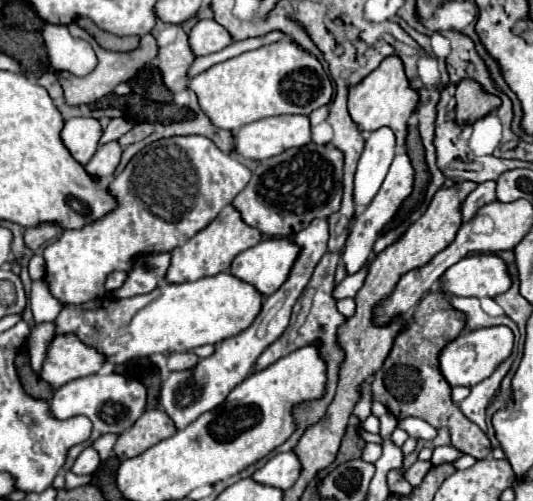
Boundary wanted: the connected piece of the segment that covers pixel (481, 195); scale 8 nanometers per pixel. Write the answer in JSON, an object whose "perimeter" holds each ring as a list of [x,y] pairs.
{"perimeter":[[[493,180],[481,182],[481,184],[465,198],[465,202],[463,202],[463,206],[461,206],[463,222],[467,222],[469,218],[473,218],[473,214],[475,214],[481,206],[485,206],[485,204],[497,200],[497,196],[495,196],[495,186],[497,186],[497,182],[493,182]]]}

